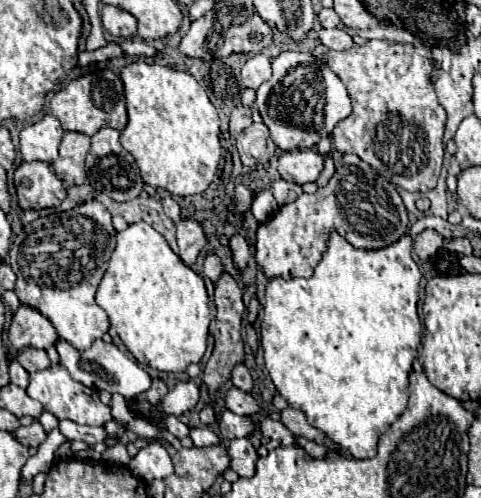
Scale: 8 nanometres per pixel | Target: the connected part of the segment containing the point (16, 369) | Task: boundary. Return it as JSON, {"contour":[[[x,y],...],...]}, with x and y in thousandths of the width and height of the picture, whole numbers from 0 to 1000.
{"contour":[[[23,725],[23,733],[19,733],[19,757],[23,757],[23,769],[31,769],[31,773],[40,773],[40,777],[56,777],[56,769],[60,769],[60,753],[56,753],[56,745],[35,729],[35,725]]]}

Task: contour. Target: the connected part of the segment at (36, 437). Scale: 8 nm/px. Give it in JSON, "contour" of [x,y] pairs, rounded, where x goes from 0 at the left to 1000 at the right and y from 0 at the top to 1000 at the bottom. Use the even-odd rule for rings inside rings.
{"contour":[[[69,845],[60,857],[40,857],[27,865],[27,873],[52,894],[52,898],[81,898],[98,882],[98,865],[81,845]]]}

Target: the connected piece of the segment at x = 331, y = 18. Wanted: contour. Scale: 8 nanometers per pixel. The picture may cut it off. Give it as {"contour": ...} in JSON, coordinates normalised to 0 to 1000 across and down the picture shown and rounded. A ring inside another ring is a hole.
{"contour":[[[667,18],[667,26],[663,26],[663,46],[667,46],[667,54],[676,54],[676,58],[713,54],[705,30],[701,30],[692,18]]]}

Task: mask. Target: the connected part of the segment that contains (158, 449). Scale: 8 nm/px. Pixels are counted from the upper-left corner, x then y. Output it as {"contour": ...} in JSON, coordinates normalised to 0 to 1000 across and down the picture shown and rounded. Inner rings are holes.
{"contour":[[[314,886],[306,898],[297,898],[268,930],[268,942],[277,954],[285,954],[297,966],[322,966],[343,962],[360,950],[356,918],[347,914],[343,898],[331,886]]]}

